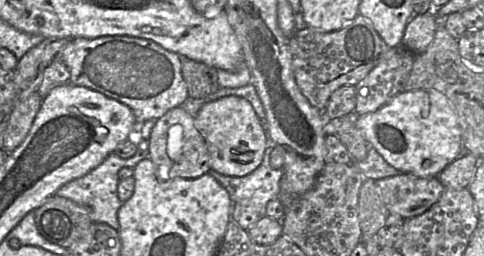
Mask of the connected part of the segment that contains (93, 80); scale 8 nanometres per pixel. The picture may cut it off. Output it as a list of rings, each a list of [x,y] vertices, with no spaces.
[[[110,35],[97,38],[75,38],[63,51],[62,61],[70,72],[70,83],[100,92],[108,98],[128,106],[138,124],[157,120],[170,109],[181,106],[195,116],[207,102],[226,96],[246,99],[253,107],[265,129],[265,111],[253,83],[238,88],[220,87],[215,93],[198,99],[190,98],[181,72],[180,56],[168,51],[156,42],[126,35]]]

